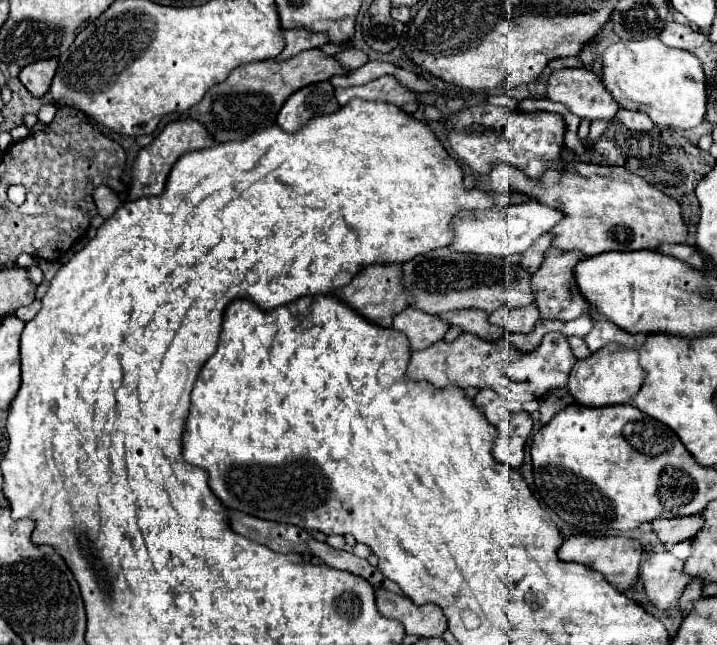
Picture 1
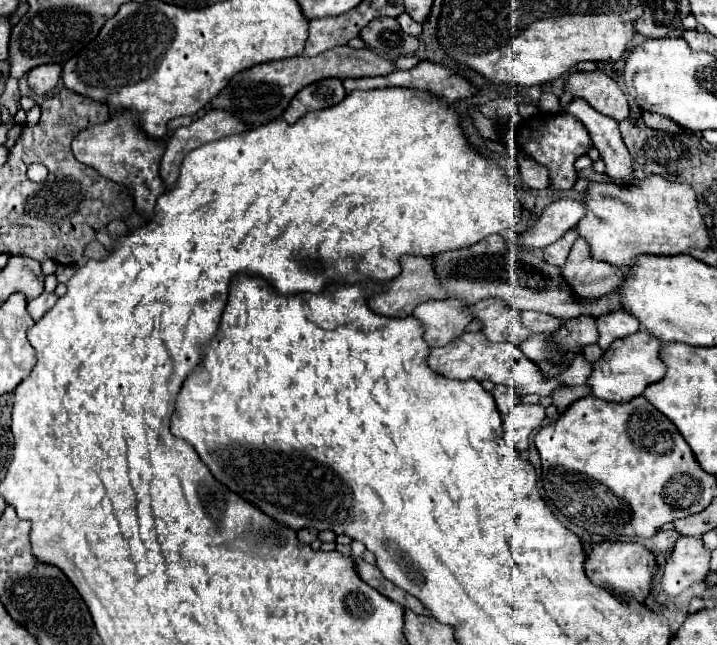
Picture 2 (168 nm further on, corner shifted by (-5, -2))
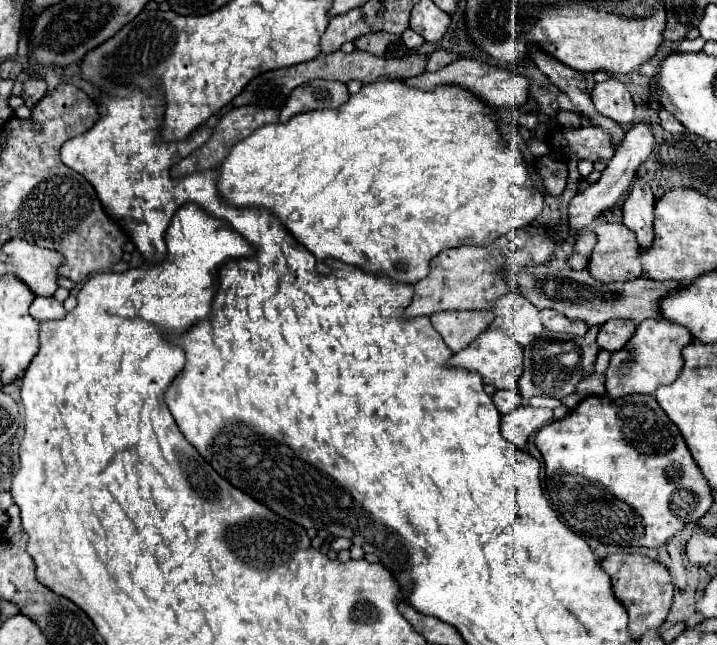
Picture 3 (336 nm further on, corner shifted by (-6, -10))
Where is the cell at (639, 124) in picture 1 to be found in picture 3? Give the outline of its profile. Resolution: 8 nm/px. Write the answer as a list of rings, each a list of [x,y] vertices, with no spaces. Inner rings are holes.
[[[661,110],[659,118],[661,118],[661,126],[663,126],[665,130],[673,132],[673,134],[681,134],[681,132],[685,130],[685,128],[683,128],[683,124],[681,124],[675,116],[671,116],[671,112],[667,112],[667,110]]]

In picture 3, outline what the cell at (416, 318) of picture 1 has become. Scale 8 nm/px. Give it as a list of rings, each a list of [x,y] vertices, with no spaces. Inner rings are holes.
[[[461,310],[461,312],[437,312],[431,316],[431,324],[443,336],[445,344],[459,352],[471,344],[481,332],[489,328],[495,314],[491,310]]]

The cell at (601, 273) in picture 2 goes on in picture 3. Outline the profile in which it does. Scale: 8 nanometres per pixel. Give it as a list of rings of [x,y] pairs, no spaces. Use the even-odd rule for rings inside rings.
[[[623,222],[595,224],[597,246],[589,260],[589,270],[597,280],[633,280],[643,274],[639,260],[639,242],[635,232]]]

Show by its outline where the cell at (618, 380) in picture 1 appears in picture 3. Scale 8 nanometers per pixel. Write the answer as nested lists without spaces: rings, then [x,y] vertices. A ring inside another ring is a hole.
[[[643,320],[635,334],[631,336],[631,340],[623,346],[625,350],[617,350],[611,354],[611,364],[607,368],[607,396],[609,398],[619,398],[619,396],[627,396],[627,394],[655,394],[655,390],[663,384],[671,384],[677,374],[683,368],[683,354],[681,350],[693,342],[691,332],[687,332],[687,328],[681,328],[679,324],[673,324],[671,320]]]

